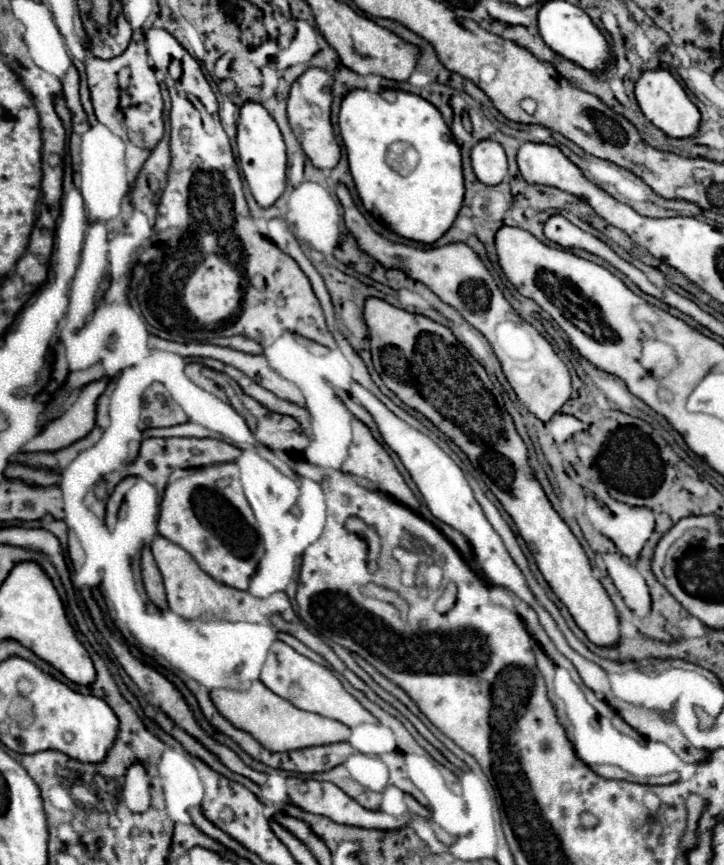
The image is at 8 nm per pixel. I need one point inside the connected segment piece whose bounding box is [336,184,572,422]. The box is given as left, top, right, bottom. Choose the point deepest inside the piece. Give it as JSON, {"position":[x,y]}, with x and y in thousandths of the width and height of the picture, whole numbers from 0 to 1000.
{"position":[628,316]}

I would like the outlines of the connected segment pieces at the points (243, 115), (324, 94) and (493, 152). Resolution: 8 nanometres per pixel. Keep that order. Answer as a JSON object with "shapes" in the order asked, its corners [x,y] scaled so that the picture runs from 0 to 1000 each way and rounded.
{"shapes":[[[[340,118],[329,136],[329,178],[334,201],[359,238],[376,238],[395,217],[395,169],[381,139],[356,118]]],[[[425,79],[406,97],[398,111],[398,136],[406,157],[417,166],[423,180],[436,194],[456,197],[470,185],[470,169],[464,166],[461,150],[456,143],[456,120],[459,120],[459,88],[445,79]]],[[[666,162],[652,171],[652,194],[666,213],[691,213],[702,201],[696,171],[682,162]]]]}

